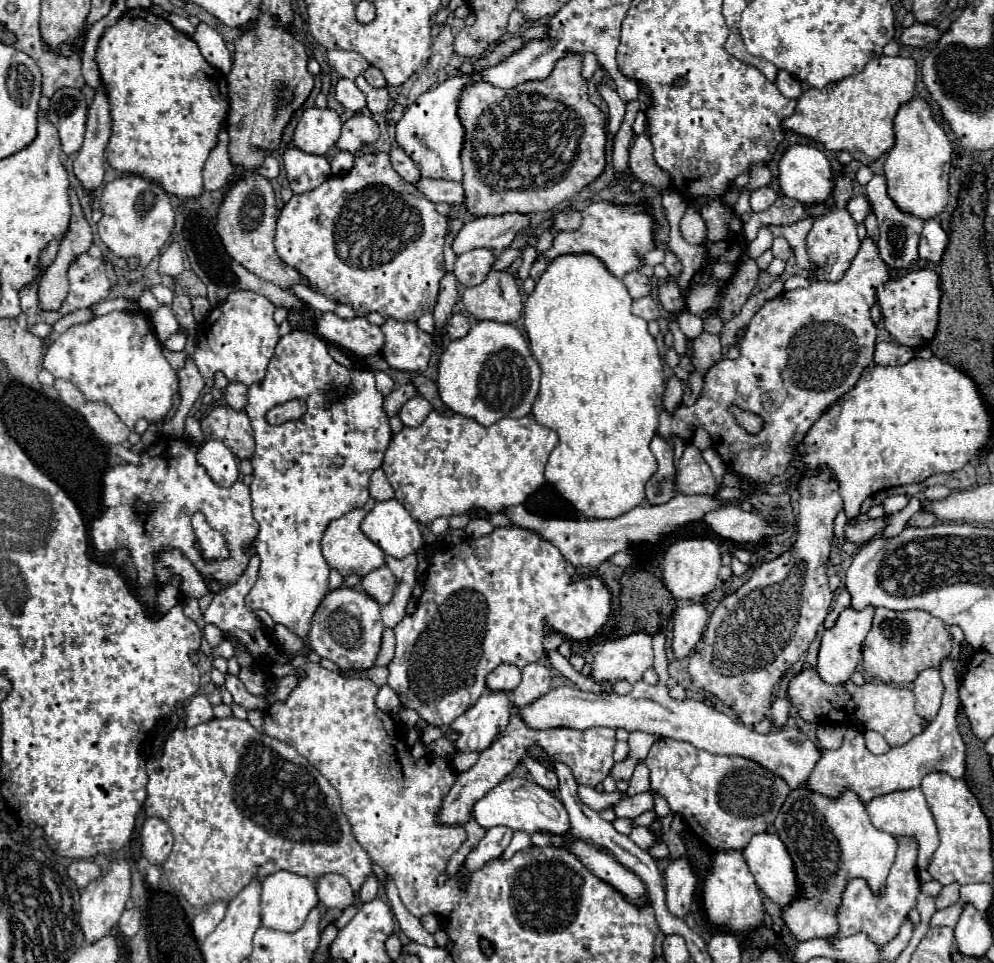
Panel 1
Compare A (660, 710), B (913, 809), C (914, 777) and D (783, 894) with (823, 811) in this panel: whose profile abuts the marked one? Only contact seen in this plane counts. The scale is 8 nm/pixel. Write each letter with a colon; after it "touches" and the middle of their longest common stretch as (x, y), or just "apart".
A: touches (799, 785)
B: touches (873, 824)
C: touches (838, 794)
D: touches (793, 864)

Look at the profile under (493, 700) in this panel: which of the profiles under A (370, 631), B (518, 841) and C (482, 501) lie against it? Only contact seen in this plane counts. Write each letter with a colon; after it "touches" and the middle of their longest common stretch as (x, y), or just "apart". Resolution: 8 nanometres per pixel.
A: apart
B: apart
C: apart

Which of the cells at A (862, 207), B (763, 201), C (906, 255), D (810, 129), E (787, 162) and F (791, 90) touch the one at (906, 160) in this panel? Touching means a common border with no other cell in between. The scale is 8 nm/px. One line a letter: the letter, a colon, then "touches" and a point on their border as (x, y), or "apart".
A: apart
B: apart
C: touches (895, 202)
D: touches (893, 123)
E: apart
F: apart

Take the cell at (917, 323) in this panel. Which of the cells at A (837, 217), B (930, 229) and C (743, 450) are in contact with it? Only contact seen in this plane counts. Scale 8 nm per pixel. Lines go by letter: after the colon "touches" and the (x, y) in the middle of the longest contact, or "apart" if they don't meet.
A: apart
B: touches (928, 264)
C: touches (886, 282)

